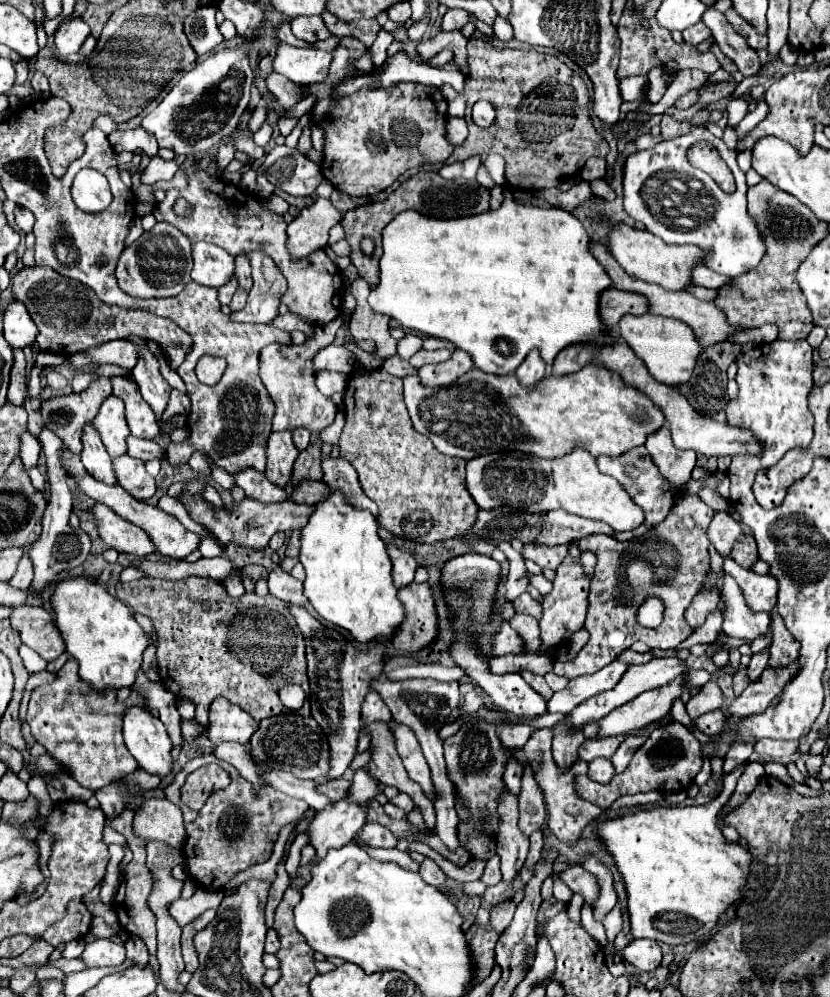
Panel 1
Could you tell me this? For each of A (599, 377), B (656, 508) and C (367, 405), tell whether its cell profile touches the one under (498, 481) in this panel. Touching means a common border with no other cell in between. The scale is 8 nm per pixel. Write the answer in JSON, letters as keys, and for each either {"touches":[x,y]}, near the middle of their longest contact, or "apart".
{"A":{"touches":[534,455]},"B":{"touches":[622,487]},"C":{"touches":[467,487]}}

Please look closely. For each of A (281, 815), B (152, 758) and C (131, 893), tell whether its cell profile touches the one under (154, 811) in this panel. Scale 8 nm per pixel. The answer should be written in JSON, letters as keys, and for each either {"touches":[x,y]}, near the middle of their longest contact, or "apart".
{"A":{"touches":[182,819]},"B":"apart","C":{"touches":[132,830]}}

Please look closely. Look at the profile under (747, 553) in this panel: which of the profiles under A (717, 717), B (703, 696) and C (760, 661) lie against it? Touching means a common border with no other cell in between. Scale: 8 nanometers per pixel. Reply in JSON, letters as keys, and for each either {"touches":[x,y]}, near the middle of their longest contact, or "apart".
{"A":"apart","B":"apart","C":"apart"}

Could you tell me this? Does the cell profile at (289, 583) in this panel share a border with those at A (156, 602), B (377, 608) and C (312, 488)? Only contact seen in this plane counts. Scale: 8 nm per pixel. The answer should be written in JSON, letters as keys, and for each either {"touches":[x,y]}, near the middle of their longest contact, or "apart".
{"A":{"touches":[278,598]},"B":{"touches":[303,592]},"C":"apart"}

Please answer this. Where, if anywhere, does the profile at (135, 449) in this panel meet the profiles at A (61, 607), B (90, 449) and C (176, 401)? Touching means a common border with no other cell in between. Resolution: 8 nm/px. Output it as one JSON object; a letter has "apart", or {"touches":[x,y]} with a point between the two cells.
{"A":"apart","B":"apart","C":"apart"}

